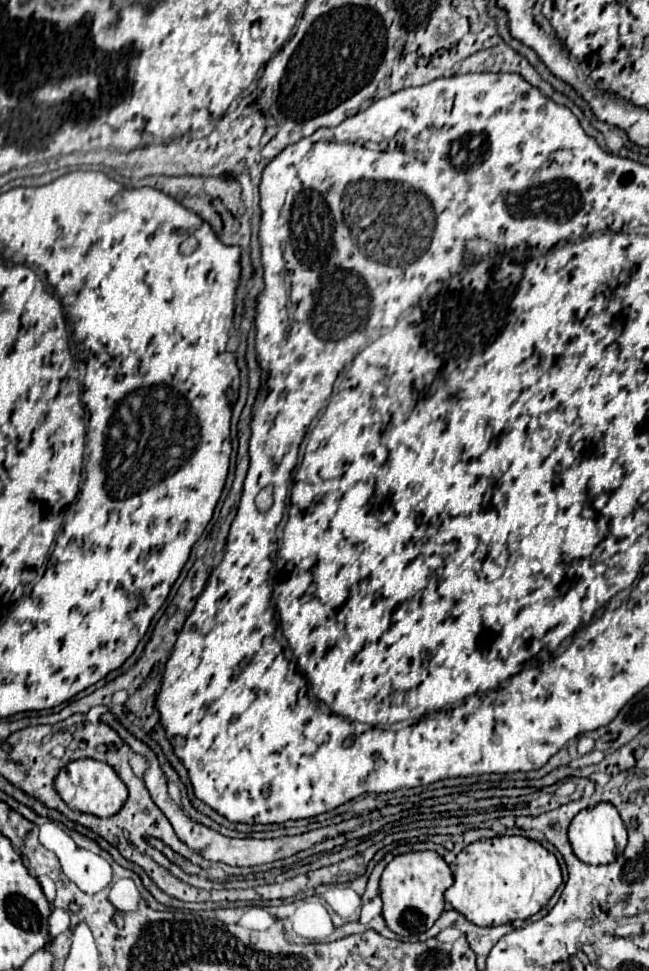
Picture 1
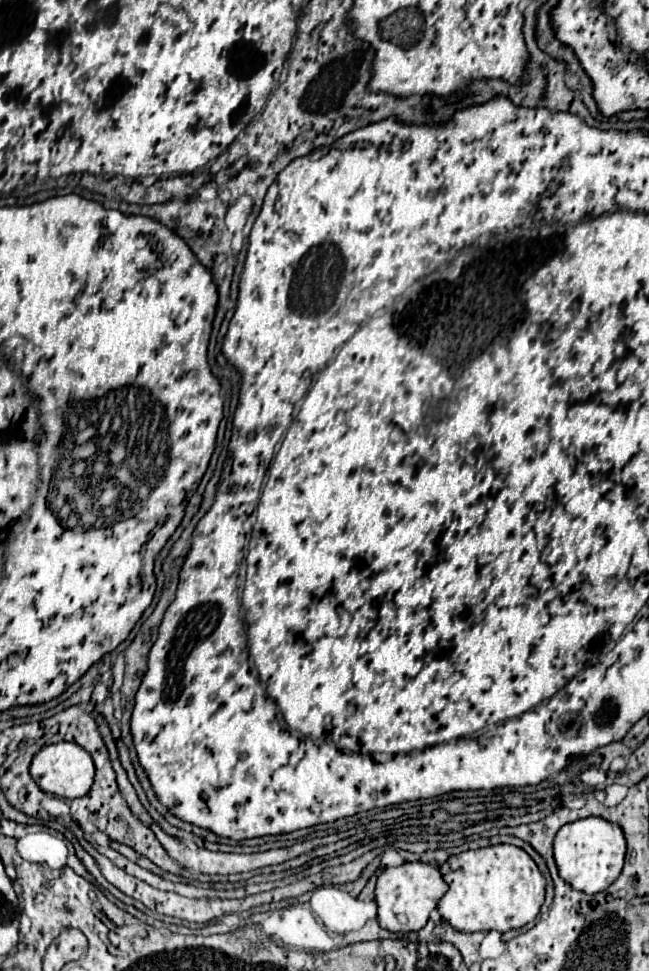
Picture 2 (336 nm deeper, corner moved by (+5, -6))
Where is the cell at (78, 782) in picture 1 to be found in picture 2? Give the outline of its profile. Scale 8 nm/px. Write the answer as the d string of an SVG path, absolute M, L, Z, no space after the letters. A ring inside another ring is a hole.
M58 742L44 746L30 764L30 776L40 786L40 790L50 792L60 798L80 798L88 794L94 782L94 762L90 754L74 742Z

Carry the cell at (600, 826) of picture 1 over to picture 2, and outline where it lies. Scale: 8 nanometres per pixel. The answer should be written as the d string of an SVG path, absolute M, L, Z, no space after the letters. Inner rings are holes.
M598 816L570 822L562 826L554 838L554 862L558 874L574 890L588 894L606 890L620 876L624 866L624 854L626 854L626 840L622 828Z

